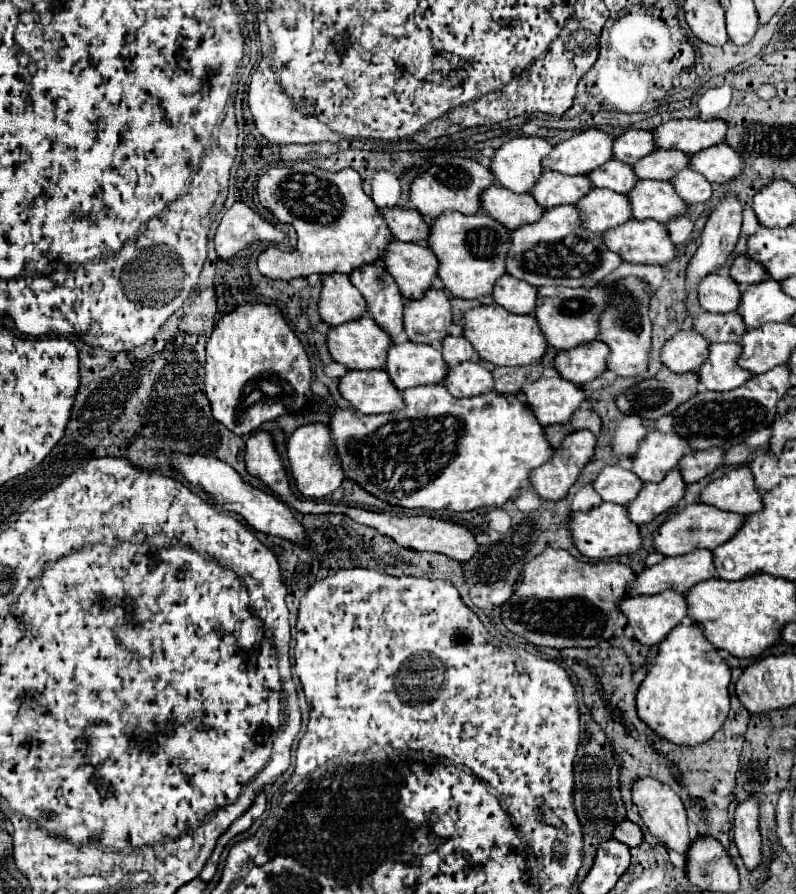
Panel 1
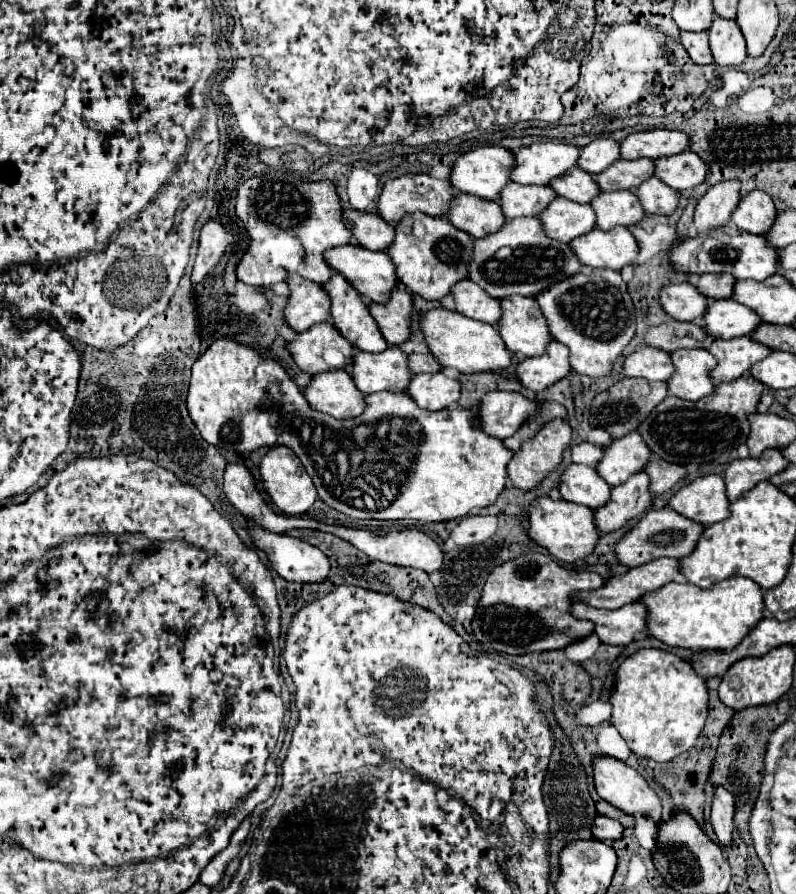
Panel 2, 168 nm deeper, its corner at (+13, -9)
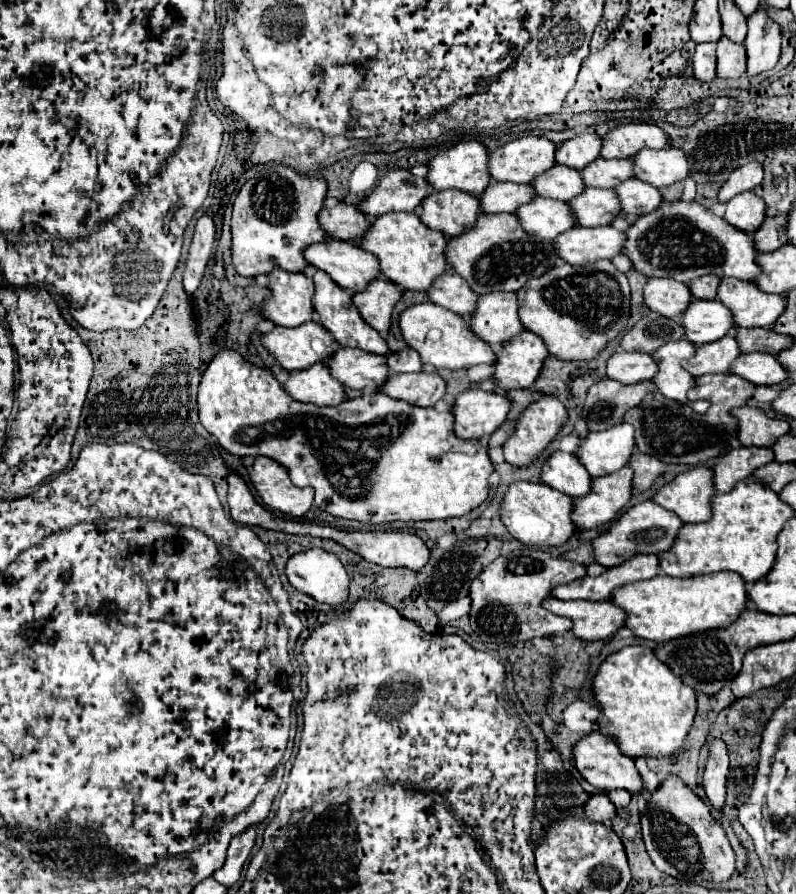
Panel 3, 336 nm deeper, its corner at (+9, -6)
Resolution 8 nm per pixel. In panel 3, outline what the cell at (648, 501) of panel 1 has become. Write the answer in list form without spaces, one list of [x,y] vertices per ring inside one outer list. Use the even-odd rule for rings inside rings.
[[[626,466],[614,474],[592,478],[592,492],[574,500],[572,520],[580,530],[612,522],[632,498],[632,470]]]

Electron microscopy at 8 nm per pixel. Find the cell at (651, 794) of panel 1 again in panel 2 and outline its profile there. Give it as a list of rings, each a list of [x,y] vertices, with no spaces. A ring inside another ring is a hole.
[[[594,757],[594,787],[596,787],[596,793],[612,803],[614,807],[622,809],[624,813],[644,813],[644,815],[652,815],[654,823],[662,823],[662,815],[660,815],[660,799],[658,795],[654,793],[654,789],[644,781],[642,775],[638,775],[632,767],[628,767],[626,763],[618,761],[618,759],[612,759],[612,757]]]

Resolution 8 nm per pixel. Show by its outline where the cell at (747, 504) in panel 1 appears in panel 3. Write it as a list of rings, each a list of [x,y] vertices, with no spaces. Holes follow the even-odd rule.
[[[698,466],[678,474],[672,482],[662,486],[654,502],[678,514],[682,522],[704,522],[710,520],[714,492],[714,470]]]

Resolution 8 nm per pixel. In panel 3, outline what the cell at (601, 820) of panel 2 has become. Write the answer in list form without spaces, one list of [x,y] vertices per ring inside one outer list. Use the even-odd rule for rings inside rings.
[[[596,794],[586,802],[586,818],[590,822],[606,822],[616,818],[616,806],[604,794]]]

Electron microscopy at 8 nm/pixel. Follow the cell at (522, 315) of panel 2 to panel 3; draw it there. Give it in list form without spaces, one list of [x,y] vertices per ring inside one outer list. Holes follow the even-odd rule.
[[[490,292],[480,296],[476,312],[470,316],[472,330],[486,340],[490,346],[500,346],[512,342],[518,332],[524,330],[518,322],[518,302],[516,294]]]

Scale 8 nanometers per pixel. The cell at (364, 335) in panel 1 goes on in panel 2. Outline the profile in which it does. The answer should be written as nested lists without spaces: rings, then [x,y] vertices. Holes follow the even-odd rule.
[[[328,321],[312,325],[310,329],[306,329],[302,333],[296,333],[296,337],[286,343],[286,349],[290,351],[294,363],[304,373],[310,373],[310,375],[332,369],[322,359],[322,351],[328,347],[336,347],[338,351],[342,351],[350,363],[352,345],[338,331],[334,331],[334,327]]]

